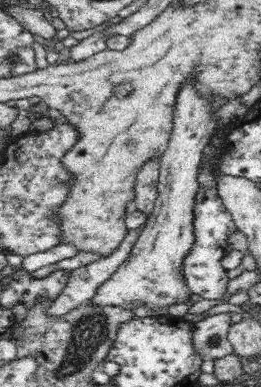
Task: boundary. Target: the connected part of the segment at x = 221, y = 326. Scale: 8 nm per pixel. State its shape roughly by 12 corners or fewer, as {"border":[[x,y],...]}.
{"border":[[229,313],[194,323],[191,341],[202,361],[234,353]]}

